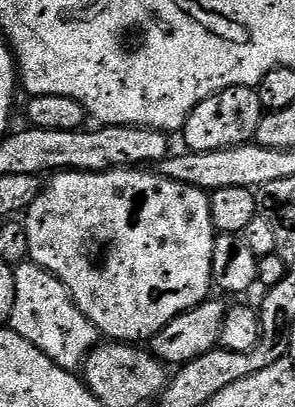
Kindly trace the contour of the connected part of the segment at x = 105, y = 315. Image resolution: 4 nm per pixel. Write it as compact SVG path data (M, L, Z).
M141 167L131 169L108 169L105 173L83 173L80 171L57 171L48 178L41 194L30 203L23 214L23 224L27 231L28 260L55 275L67 287L73 301L83 315L87 315L90 323L98 329L102 338L113 343L145 343L153 337L171 319L179 314L194 309L210 296L209 289L213 284L213 248L218 234L213 228L209 193L196 187L187 187L183 183L175 183L171 179L161 176L156 171L146 171Z

